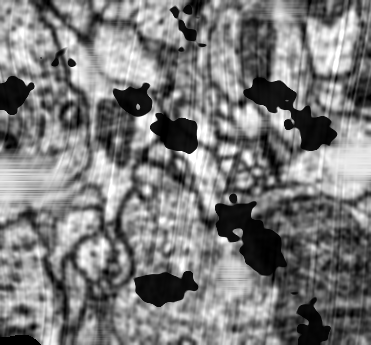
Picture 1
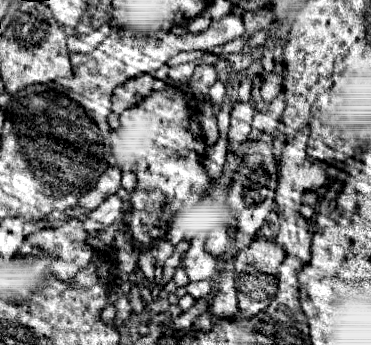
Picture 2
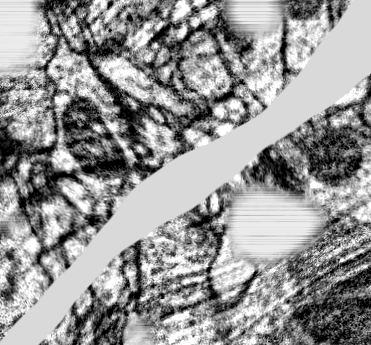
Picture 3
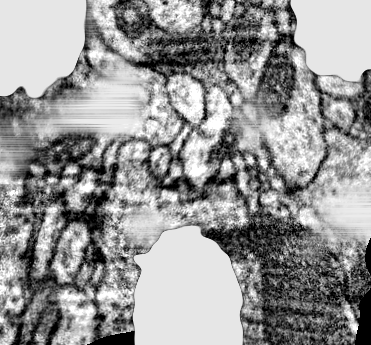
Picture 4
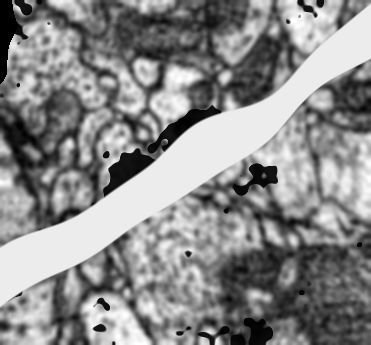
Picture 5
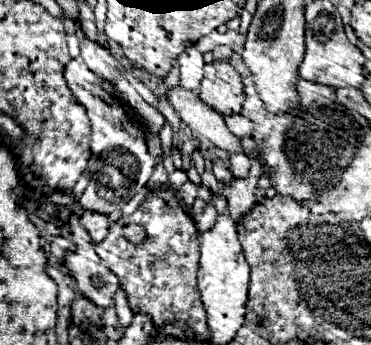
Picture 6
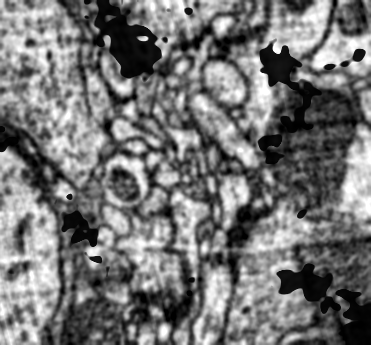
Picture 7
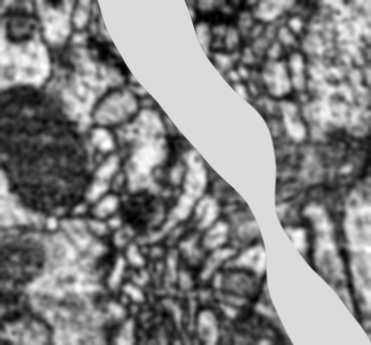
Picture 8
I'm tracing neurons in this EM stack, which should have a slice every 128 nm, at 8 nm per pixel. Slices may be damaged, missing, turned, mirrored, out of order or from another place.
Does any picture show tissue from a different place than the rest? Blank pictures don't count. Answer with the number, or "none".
none

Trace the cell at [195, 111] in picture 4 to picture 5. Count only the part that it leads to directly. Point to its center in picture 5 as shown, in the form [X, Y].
[147, 70]

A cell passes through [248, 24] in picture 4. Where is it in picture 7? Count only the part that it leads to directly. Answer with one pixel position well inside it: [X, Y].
[221, 78]

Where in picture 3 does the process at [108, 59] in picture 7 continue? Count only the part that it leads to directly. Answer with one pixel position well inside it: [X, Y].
[71, 29]

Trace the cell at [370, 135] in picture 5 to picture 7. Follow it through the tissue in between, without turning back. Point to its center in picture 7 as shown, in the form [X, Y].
[311, 138]

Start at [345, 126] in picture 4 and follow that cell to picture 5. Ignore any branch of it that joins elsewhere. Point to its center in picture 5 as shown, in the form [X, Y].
[319, 100]

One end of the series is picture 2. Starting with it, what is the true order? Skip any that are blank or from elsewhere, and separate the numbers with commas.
2, 8, 7, 6, 3, 1, 4, 5

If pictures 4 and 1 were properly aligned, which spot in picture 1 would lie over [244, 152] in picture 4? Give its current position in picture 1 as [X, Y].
[241, 153]

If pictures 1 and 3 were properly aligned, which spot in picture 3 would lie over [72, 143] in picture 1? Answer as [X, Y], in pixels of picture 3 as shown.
[35, 110]

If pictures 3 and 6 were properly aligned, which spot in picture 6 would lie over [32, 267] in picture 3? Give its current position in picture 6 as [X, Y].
[32, 279]

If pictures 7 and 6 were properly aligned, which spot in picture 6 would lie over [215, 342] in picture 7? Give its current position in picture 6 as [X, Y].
[230, 335]

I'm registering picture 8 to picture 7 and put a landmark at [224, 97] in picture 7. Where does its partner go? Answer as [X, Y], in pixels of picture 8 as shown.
[125, 117]

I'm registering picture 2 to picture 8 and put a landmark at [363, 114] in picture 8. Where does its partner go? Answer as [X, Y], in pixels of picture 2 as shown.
[329, 130]

